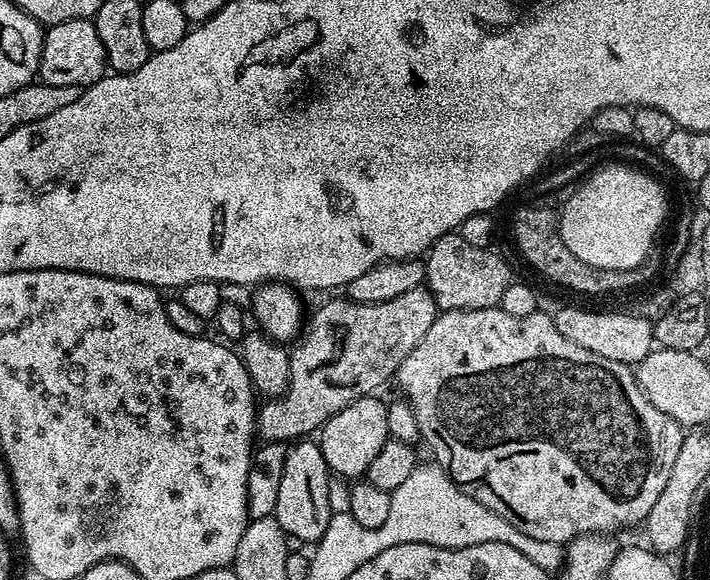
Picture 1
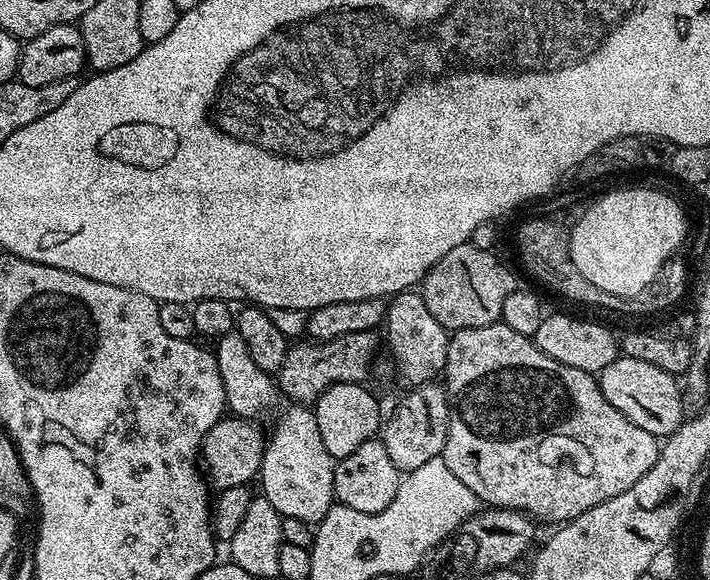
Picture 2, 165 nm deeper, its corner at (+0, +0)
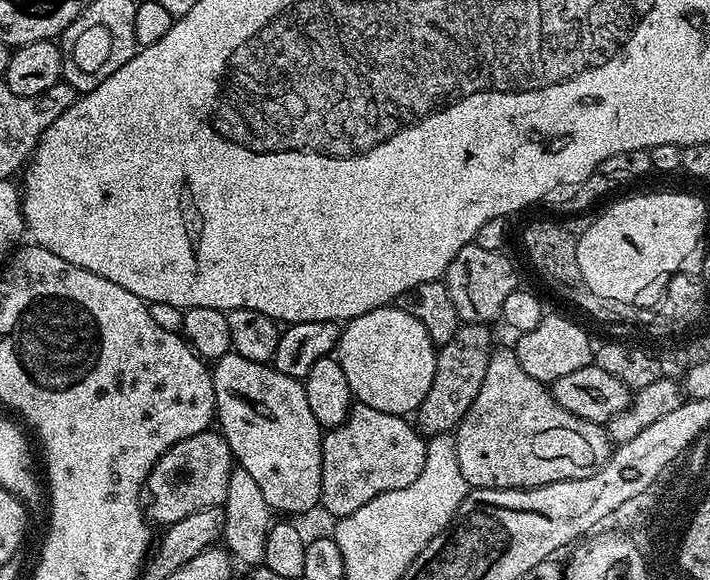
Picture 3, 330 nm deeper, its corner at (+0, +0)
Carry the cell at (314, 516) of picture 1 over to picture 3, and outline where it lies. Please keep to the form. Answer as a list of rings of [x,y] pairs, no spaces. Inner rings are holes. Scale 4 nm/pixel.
[[[228,352],[221,360],[215,361],[211,369],[212,381],[214,382],[214,398],[216,399],[216,420],[218,421],[219,431],[222,433],[224,440],[230,446],[235,463],[258,482],[262,489],[262,495],[266,497],[266,502],[277,513],[280,512],[308,512],[312,507],[320,504],[320,487],[322,486],[322,429],[320,424],[314,418],[314,413],[310,410],[310,402],[306,402],[306,390],[303,383],[295,376],[287,376],[271,367],[268,364],[259,364],[250,358],[242,358],[237,352]]]

